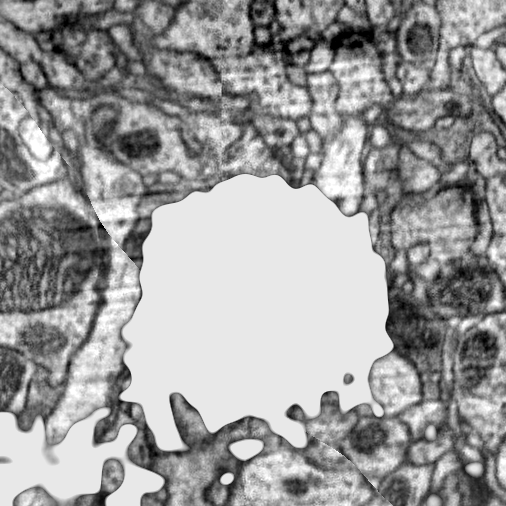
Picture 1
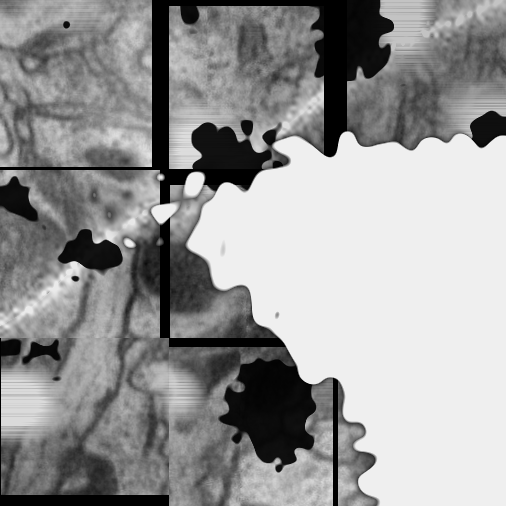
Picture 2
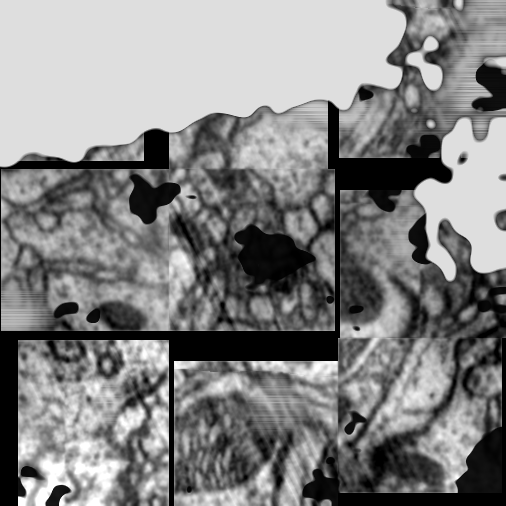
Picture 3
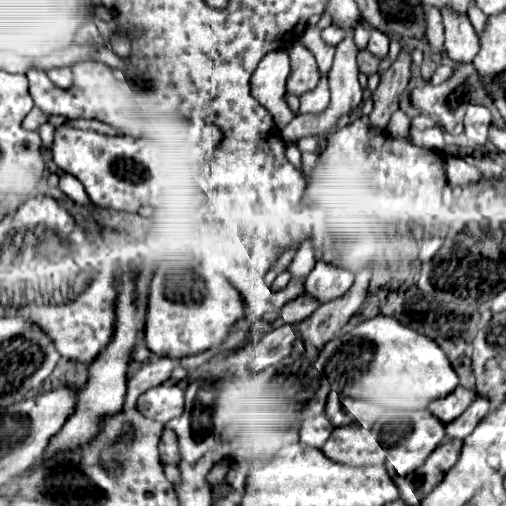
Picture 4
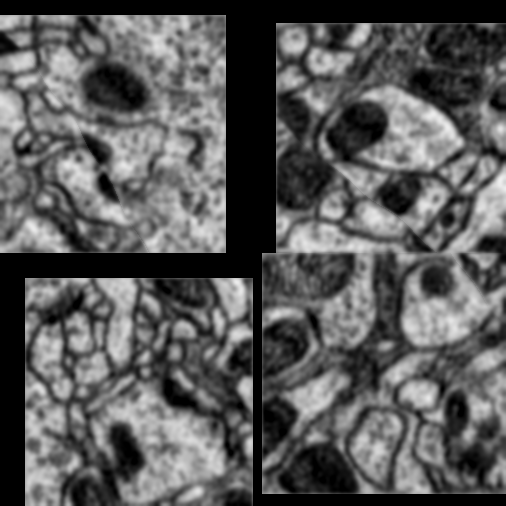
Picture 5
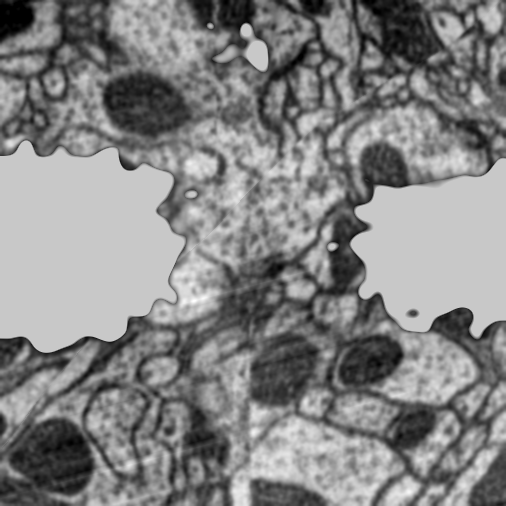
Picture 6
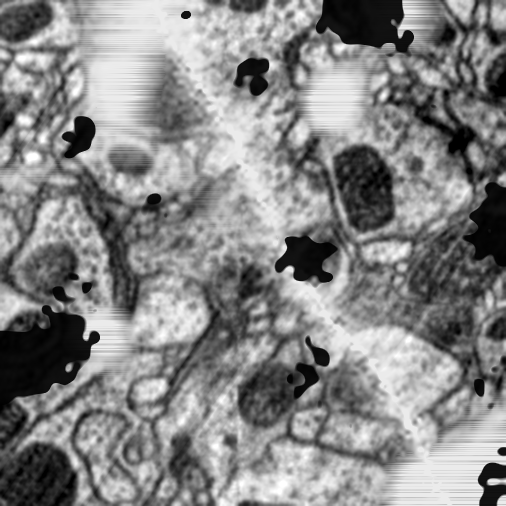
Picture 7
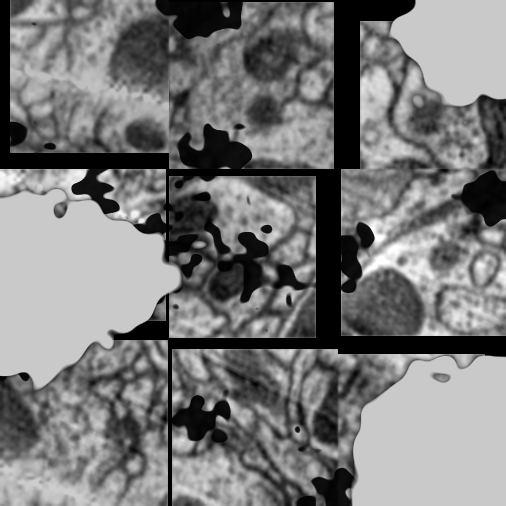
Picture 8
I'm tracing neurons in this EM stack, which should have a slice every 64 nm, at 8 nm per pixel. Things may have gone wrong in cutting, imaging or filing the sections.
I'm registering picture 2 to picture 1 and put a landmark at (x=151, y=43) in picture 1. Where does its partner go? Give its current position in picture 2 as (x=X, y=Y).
(x=133, y=61)

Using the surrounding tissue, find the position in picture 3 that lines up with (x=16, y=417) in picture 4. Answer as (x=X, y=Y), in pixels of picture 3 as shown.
(x=344, y=391)

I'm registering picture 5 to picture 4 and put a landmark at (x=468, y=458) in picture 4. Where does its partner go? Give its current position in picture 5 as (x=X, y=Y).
(x=470, y=224)

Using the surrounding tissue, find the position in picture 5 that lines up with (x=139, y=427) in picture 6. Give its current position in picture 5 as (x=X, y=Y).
(x=399, y=448)

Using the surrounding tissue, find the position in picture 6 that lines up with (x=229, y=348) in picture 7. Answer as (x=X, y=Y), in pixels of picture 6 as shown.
(x=241, y=325)

